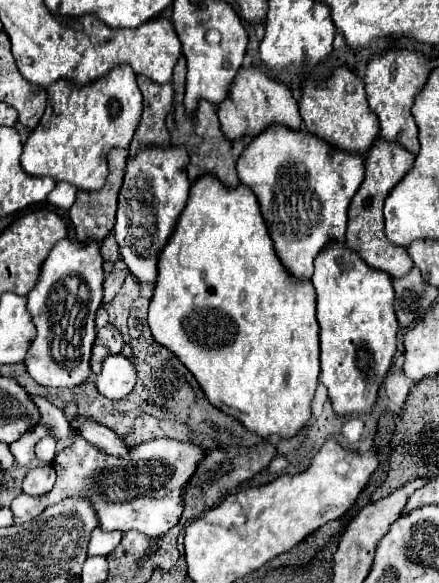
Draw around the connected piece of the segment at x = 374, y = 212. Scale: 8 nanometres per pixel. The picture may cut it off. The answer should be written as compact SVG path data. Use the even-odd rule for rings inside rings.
M376 138L374 144L370 146L370 150L366 152L366 178L360 184L356 196L350 202L348 208L348 228L346 228L346 246L352 250L358 250L360 256L364 258L364 262L368 262L372 268L384 270L388 272L392 278L400 278L404 276L410 268L412 268L412 258L408 254L406 248L402 246L394 246L392 242L388 242L386 234L384 234L384 216L382 216L382 206L386 196L390 194L392 186L398 184L398 178L402 178L406 174L406 170L410 170L414 160L414 154L404 150L404 146L400 142L386 142L384 138Z

